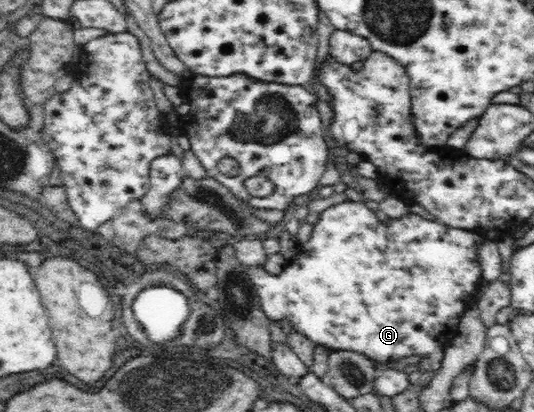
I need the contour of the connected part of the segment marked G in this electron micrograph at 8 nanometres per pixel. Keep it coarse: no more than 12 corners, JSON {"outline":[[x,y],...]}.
{"outline":[[348,200],[279,275],[266,317],[437,373],[476,306],[482,233]]}

